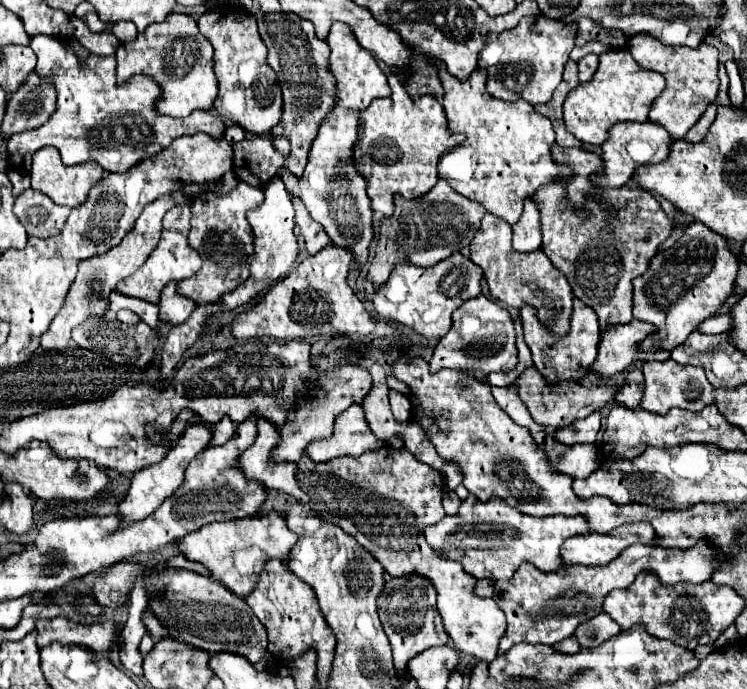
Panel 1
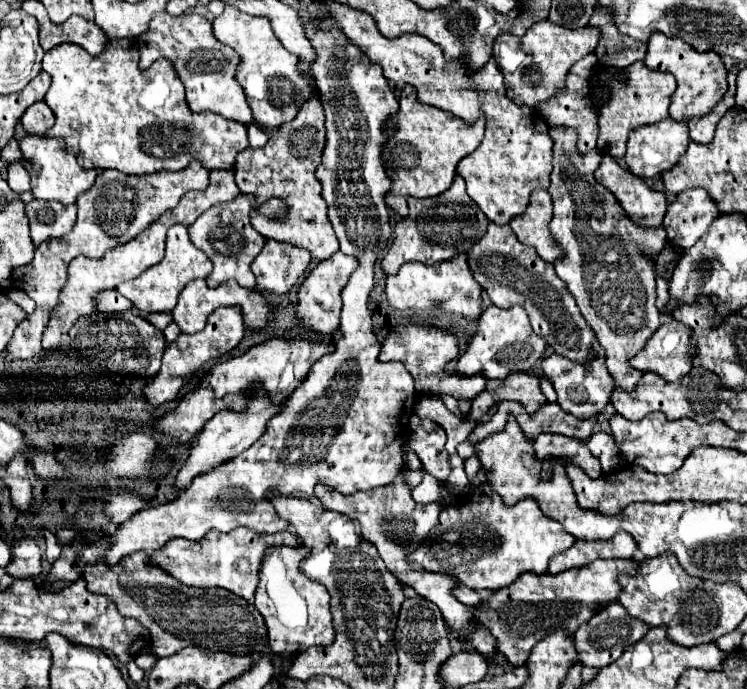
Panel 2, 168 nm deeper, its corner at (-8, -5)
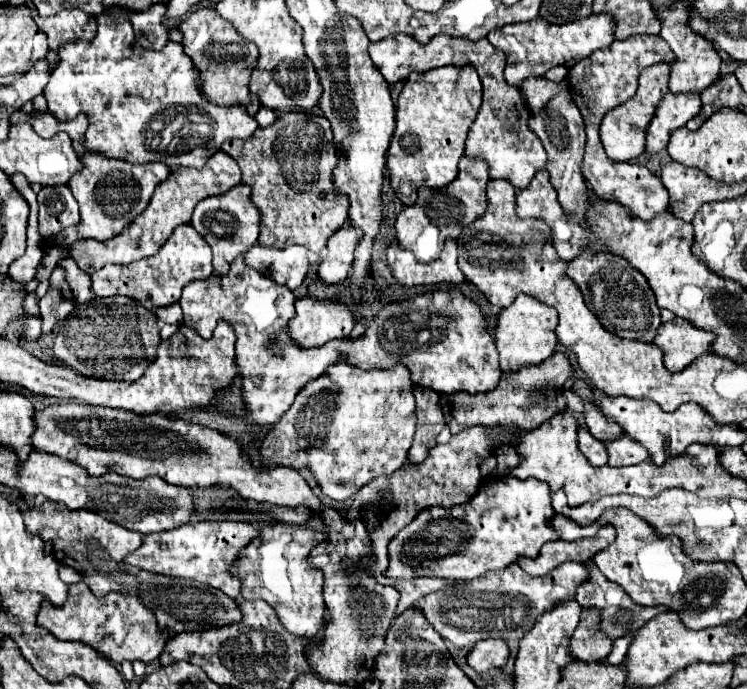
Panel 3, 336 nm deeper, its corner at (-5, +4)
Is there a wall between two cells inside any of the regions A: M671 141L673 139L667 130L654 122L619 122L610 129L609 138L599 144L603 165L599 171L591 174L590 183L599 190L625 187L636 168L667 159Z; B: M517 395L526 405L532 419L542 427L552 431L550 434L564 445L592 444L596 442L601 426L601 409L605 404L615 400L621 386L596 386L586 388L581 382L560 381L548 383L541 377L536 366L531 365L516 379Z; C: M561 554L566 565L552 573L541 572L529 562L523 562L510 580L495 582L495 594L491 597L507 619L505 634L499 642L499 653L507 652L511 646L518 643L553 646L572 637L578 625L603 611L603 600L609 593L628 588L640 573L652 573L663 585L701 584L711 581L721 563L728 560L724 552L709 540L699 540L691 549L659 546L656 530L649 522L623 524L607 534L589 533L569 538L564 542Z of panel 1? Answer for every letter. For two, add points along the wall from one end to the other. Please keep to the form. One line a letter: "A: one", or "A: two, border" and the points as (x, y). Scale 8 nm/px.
A: one
B: two, border (599, 411), (595, 410), (585, 417), (575, 420), (569, 426), (565, 425), (551, 430)
C: two, border (657, 544), (646, 545), (636, 542), (628, 545), (605, 565), (566, 564)

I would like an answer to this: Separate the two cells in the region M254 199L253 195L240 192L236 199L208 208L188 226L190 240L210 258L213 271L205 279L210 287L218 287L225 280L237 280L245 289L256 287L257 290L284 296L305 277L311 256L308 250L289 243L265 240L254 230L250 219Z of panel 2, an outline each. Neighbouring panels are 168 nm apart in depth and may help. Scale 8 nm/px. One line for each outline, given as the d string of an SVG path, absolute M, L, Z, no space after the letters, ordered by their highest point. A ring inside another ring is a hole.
M240 192L236 199L216 203L208 208L188 226L190 240L198 249L205 251L212 263L213 271L205 279L206 284L212 288L218 287L225 280L237 280L245 289L255 289L257 286L251 264L262 252L265 238L251 225L250 215L254 199L253 195Z
M275 239L265 240L262 252L251 264L257 290L284 296L305 277L310 260L308 250Z

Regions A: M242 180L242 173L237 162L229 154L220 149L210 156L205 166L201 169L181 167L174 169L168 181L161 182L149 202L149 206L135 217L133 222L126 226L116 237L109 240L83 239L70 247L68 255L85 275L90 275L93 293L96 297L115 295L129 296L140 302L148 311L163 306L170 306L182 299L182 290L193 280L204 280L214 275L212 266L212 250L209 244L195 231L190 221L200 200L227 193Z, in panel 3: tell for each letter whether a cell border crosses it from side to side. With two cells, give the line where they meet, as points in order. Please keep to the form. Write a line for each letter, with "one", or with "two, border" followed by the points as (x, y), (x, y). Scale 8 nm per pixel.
A: two, border (189, 223), (181, 223), (149, 257), (123, 264), (108, 262), (89, 274)

